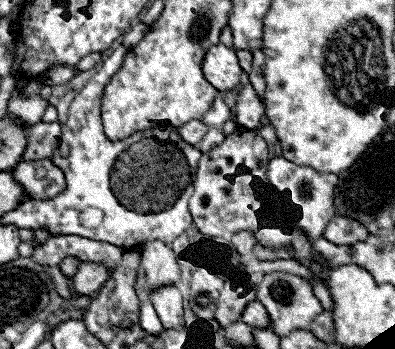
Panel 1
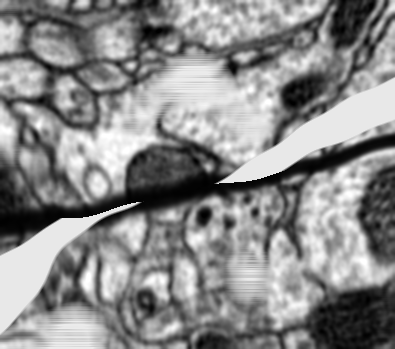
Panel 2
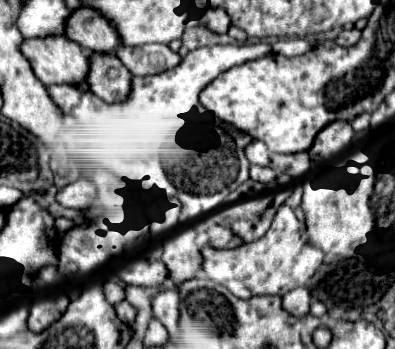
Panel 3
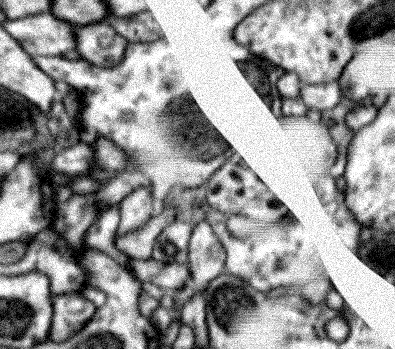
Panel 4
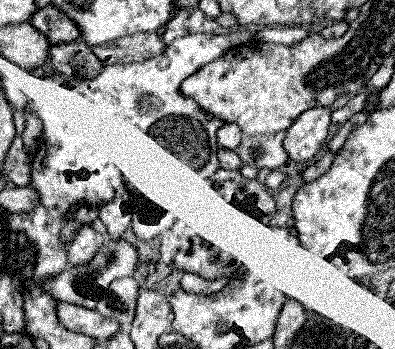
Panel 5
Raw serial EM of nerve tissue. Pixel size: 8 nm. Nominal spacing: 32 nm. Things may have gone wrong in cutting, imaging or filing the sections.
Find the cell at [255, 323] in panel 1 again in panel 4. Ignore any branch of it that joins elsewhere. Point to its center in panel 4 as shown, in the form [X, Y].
[194, 314]

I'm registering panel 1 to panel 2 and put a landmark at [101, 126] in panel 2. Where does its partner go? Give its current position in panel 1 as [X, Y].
[70, 178]

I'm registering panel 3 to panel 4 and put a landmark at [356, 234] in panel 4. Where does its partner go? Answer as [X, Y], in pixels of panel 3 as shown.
[317, 260]

